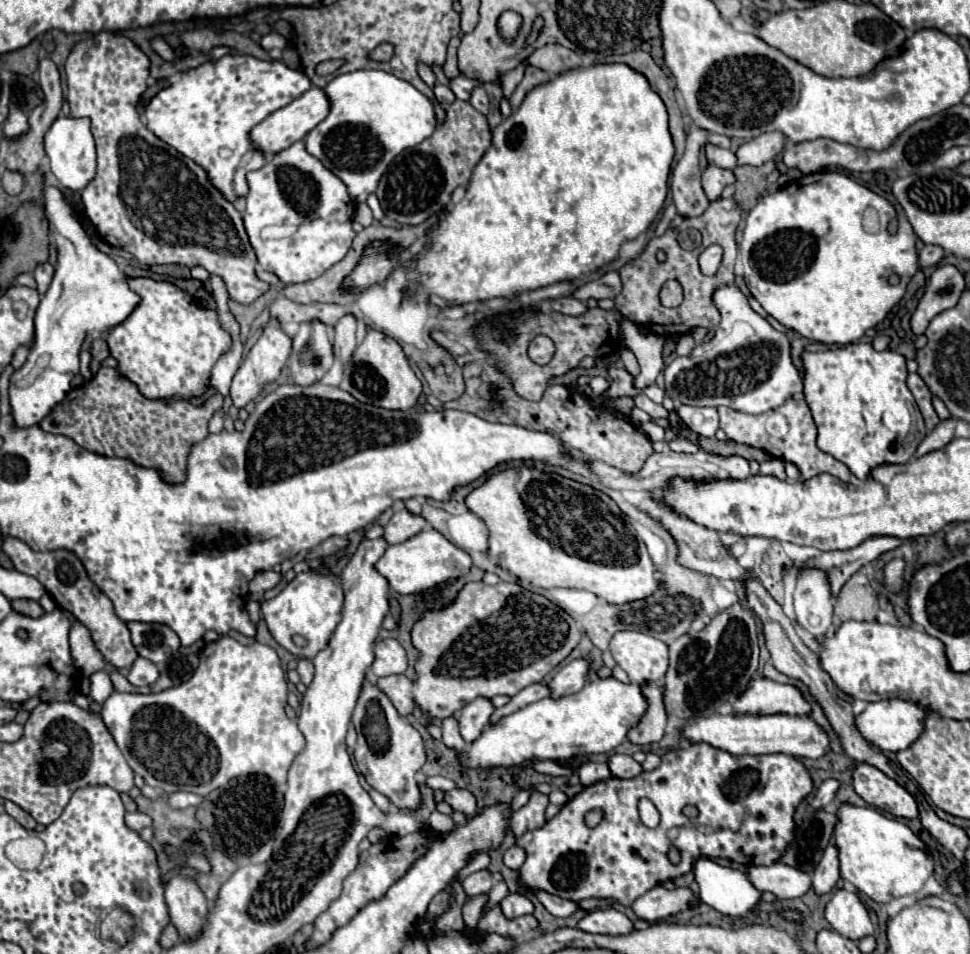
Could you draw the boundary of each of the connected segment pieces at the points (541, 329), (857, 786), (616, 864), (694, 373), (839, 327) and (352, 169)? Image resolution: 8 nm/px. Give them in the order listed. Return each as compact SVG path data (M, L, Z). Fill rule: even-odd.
M594 307L594 309L586 309L584 315L562 315L562 313L542 313L542 311L530 311L530 309L518 309L518 311L506 311L506 313L498 313L498 315L492 315L484 321L480 321L476 327L474 327L474 339L478 341L480 349L484 353L488 353L494 361L498 361L498 371L504 371L504 375L508 375L512 379L512 389L522 397L522 399L528 399L528 401L538 401L544 393L544 389L548 387L548 381L552 377L558 377L558 375L566 375L570 369L578 367L580 361L590 355L590 357L608 357L612 355L614 351L618 351L620 343L618 343L618 321L620 321L620 315L612 309L612 311L604 311L600 307ZM536 335L546 335L554 341L556 345L556 355L550 359L548 365L538 365L534 363L530 357L528 357L528 345L530 341L536 337Z
M858 763L854 769L852 779L854 791L868 803L880 811L888 811L894 817L914 819L918 817L918 803L916 799L894 779L886 777L880 769Z
M694 743L686 749L670 749L658 769L650 773L640 773L632 779L610 777L594 785L584 787L574 795L556 817L552 817L544 827L534 829L518 837L518 845L526 849L526 863L520 867L520 883L528 889L544 889L564 899L616 899L620 905L630 907L634 899L644 895L648 889L676 879L688 873L700 857L726 857L734 863L752 865L772 865L792 843L796 829L794 811L798 803L812 791L812 777L806 767L790 755L730 755L726 751L714 749L708 743ZM638 799L650 799L658 813L660 825L648 829L638 817ZM686 805L696 805L700 815L696 819L684 817L682 809ZM592 809L602 809L604 819L596 827L584 823L584 815ZM668 829L676 829L676 847L682 853L682 861L672 865L668 861L668 849L672 841L668 839Z
M736 283L722 285L712 295L722 319L710 341L698 343L690 355L676 357L664 369L666 393L674 403L698 407L732 407L740 413L768 413L794 393L804 389L798 367L792 363L790 337L776 331L762 315L758 315Z
M824 170L812 175L802 175L796 181L790 181L788 185L780 187L774 193L768 193L746 217L746 225L742 231L742 241L740 241L740 255L742 255L742 265L744 265L744 279L746 285L750 289L750 293L758 299L758 303L762 305L762 309L772 315L774 319L778 319L782 325L798 331L800 335L812 339L812 341L820 341L820 343L836 343L836 345L848 345L854 343L858 339L862 339L864 331L870 327L876 327L886 315L888 311L904 297L906 293L906 285L910 283L912 275L918 271L918 253L916 253L916 233L912 229L912 225L908 223L908 219L904 215L898 215L896 209L880 195L876 195L874 191L866 189L864 185L856 183L852 177L843 172ZM872 209L874 211L874 219L878 219L878 227L866 227L864 225L864 213ZM892 219L898 219L898 231L890 233L888 231L888 223Z
M386 71L344 73L334 77L322 91L328 95L330 111L324 121L320 121L312 131L308 131L308 135L304 137L304 145L310 155L314 155L326 169L330 169L346 183L348 193L356 203L364 203L368 195L376 191L382 173L398 153L422 143L436 129L436 115L430 99L424 97L408 81L398 79L392 73Z

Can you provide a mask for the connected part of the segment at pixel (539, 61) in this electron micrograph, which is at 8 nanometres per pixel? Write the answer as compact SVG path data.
M558 43L552 45L544 45L540 49L536 49L530 57L528 63L534 67L540 67L542 71L550 73L564 73L570 71L574 67L580 67L580 59L574 51L568 51L568 47L560 47Z

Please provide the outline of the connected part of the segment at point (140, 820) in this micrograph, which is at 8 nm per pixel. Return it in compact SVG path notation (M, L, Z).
M138 811L138 813L128 813L128 815L126 815L126 825L128 825L130 829L140 831L140 829L152 825L152 817L146 815L146 813L140 813L140 811Z

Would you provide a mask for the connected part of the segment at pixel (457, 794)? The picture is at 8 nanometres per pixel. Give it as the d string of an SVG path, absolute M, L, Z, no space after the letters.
M450 789L444 793L444 801L454 809L454 811L462 811L462 813L474 813L476 811L476 797L466 791L466 789Z

